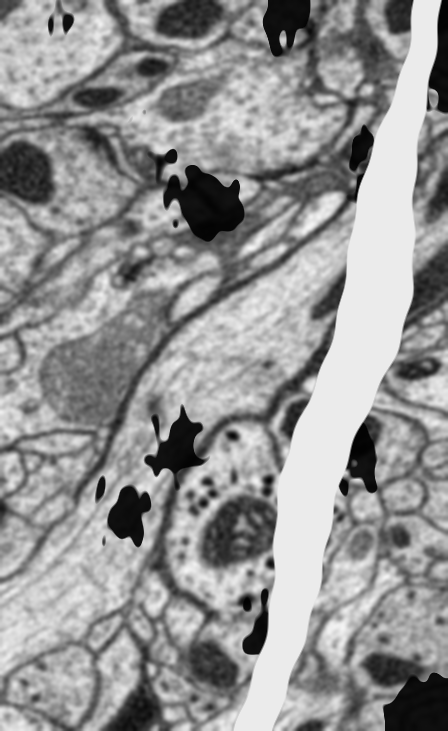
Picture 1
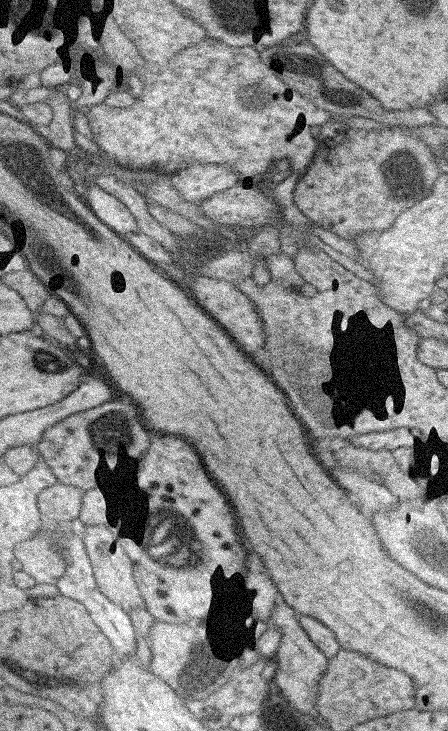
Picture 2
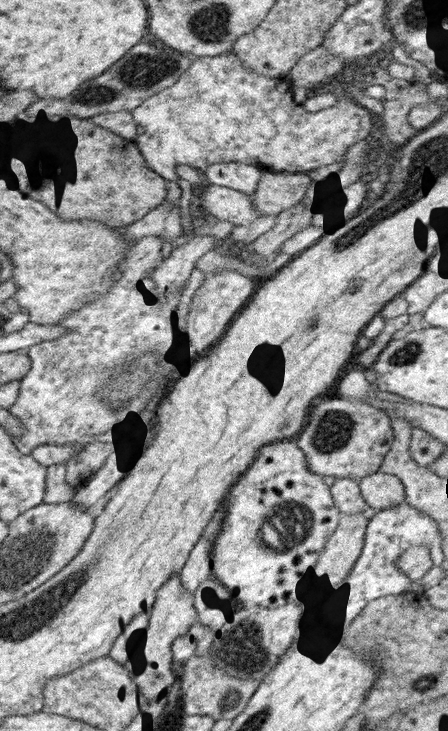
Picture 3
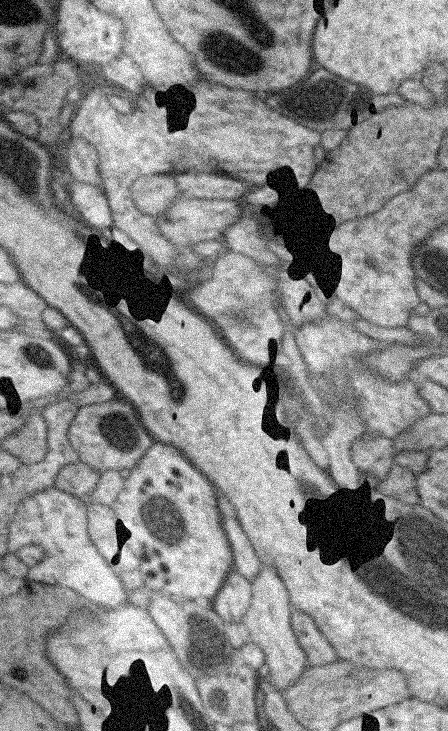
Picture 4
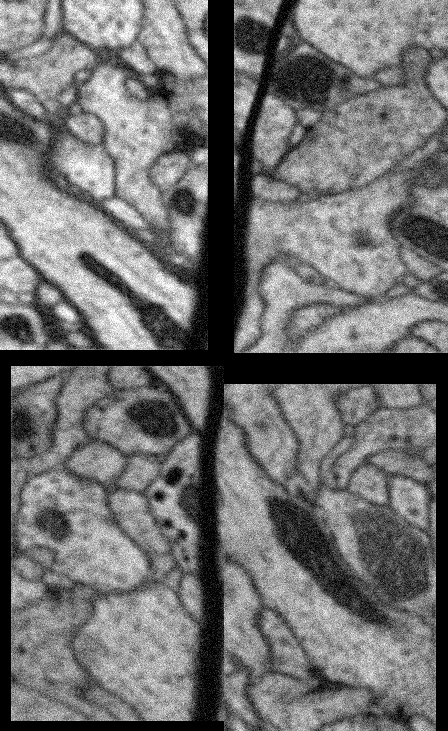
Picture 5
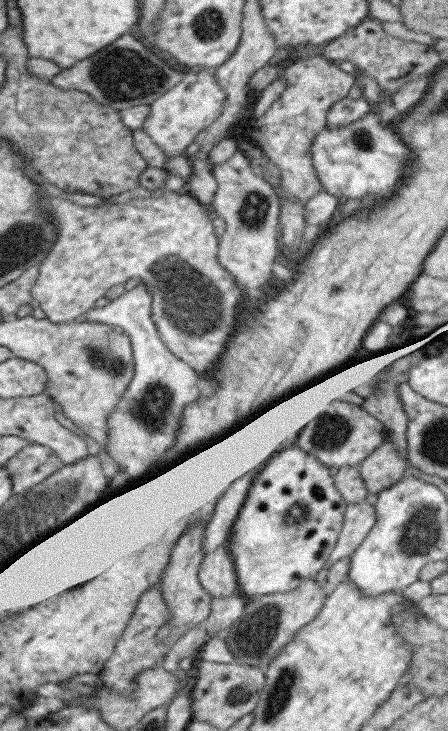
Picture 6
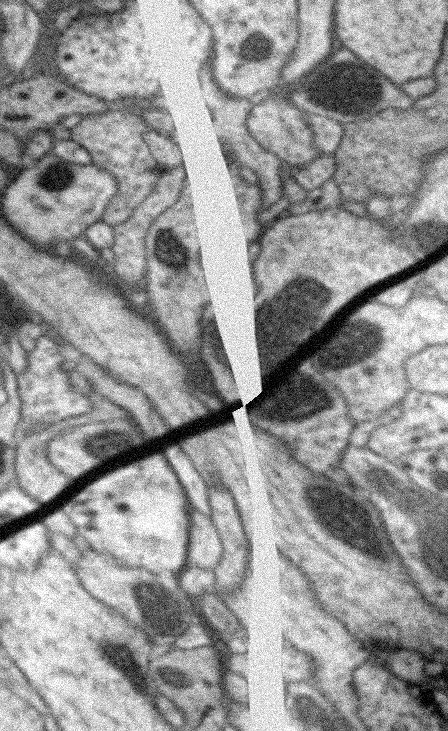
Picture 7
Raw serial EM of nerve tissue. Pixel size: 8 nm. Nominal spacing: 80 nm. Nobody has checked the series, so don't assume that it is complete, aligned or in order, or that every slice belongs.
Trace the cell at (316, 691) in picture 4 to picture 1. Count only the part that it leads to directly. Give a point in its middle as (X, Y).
(62, 684)

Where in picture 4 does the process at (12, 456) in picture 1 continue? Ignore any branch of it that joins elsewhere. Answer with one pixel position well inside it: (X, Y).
(439, 488)

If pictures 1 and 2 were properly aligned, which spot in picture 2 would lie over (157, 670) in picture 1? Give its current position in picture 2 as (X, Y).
(262, 676)

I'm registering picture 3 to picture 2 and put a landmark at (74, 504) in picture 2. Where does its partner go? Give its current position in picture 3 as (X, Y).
(369, 496)

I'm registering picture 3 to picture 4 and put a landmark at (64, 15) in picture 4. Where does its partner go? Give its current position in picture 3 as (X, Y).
(383, 14)

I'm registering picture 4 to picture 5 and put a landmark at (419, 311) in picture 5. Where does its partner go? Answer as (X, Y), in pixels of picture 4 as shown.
(430, 349)

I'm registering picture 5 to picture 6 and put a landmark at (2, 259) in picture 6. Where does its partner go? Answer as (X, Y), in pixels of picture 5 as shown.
(430, 238)

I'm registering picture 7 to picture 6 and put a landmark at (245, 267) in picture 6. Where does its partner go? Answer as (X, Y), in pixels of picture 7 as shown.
(182, 293)

